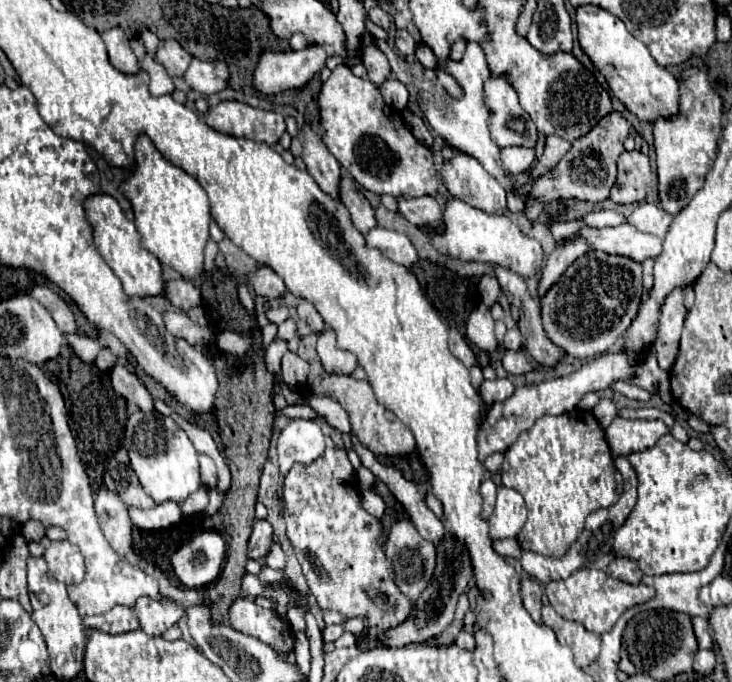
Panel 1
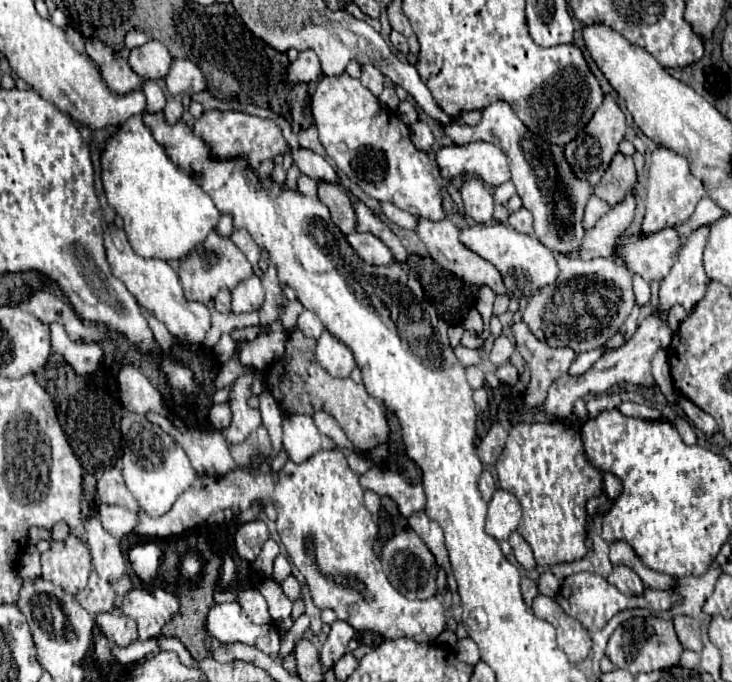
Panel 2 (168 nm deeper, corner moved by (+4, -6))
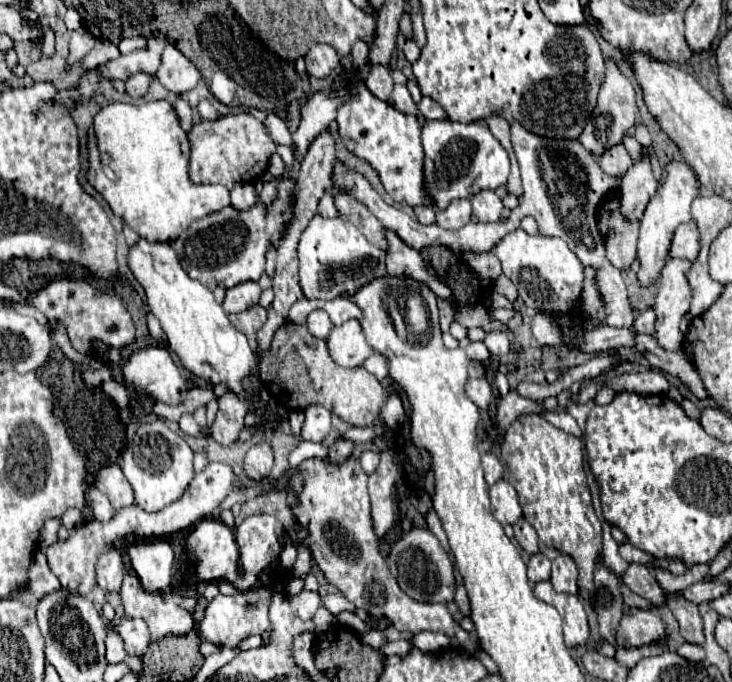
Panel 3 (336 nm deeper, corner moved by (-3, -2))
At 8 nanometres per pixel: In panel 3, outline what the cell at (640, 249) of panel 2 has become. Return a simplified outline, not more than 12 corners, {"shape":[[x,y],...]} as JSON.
{"shape":[[695,222],[681,224],[673,234],[669,258],[693,262],[699,234]]}

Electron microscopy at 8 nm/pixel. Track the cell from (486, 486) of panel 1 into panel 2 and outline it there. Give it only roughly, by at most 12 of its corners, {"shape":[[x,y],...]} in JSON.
{"shape":[[488,470],[480,476],[480,492],[488,502],[496,490],[494,478]]}

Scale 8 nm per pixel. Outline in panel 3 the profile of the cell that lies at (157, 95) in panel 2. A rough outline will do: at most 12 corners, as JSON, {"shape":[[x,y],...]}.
{"shape":[[167,100],[95,116],[87,178],[141,238],[229,206]]}

